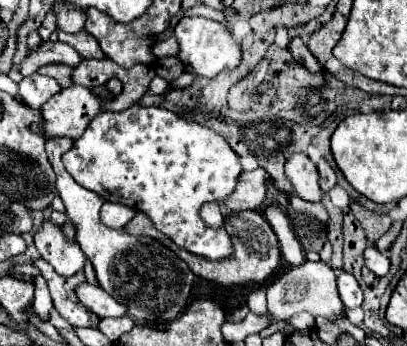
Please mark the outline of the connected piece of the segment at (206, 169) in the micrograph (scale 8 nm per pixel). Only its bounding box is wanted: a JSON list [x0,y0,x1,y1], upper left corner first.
[62,105,242,261]

